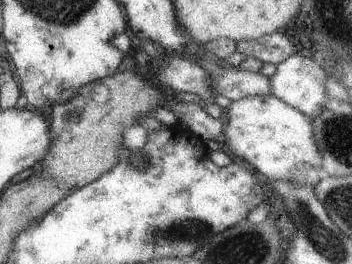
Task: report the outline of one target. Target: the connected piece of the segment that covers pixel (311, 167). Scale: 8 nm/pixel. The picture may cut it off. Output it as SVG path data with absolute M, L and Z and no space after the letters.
M273 95L247 96L229 103L224 110L226 120L223 126L225 151L267 180L302 182L315 184L323 175L321 157L311 131L311 118L293 109Z

